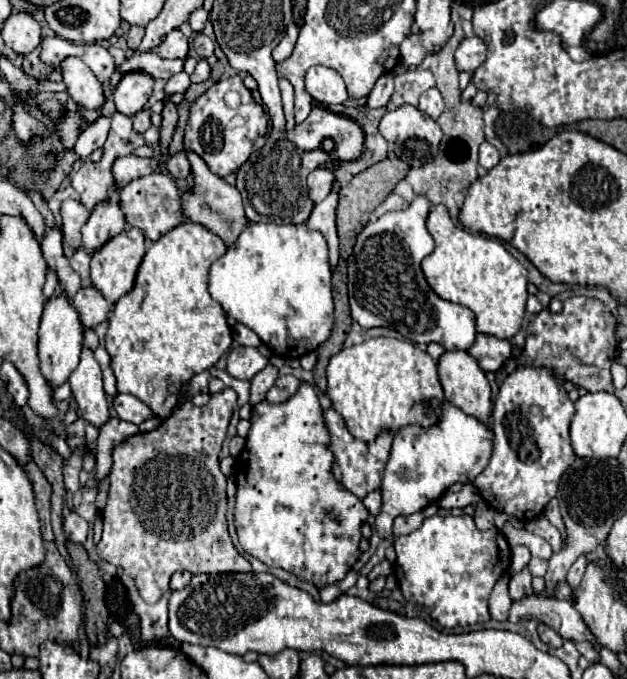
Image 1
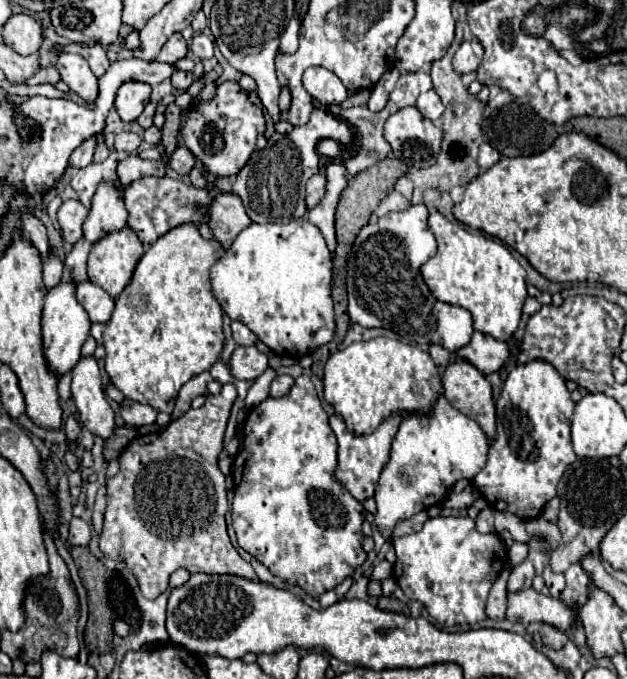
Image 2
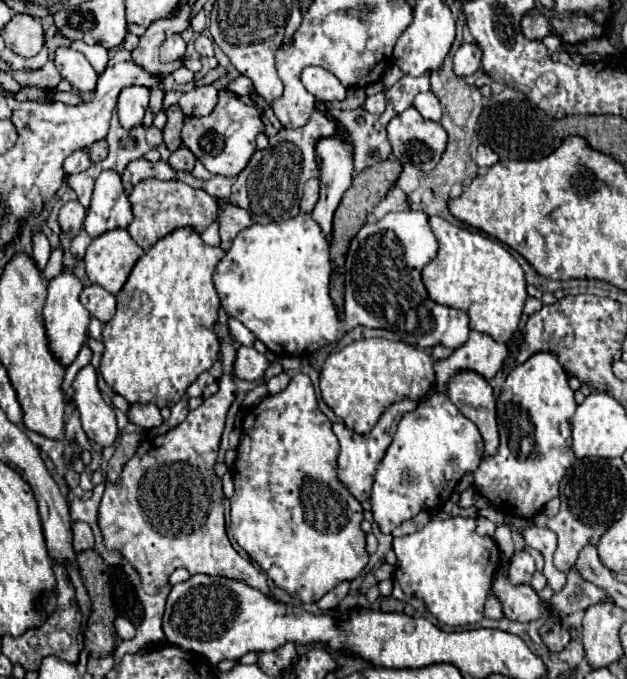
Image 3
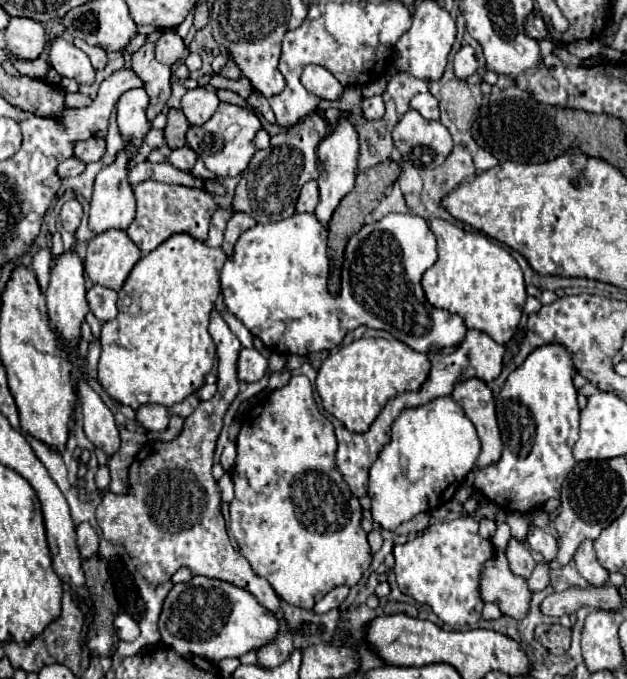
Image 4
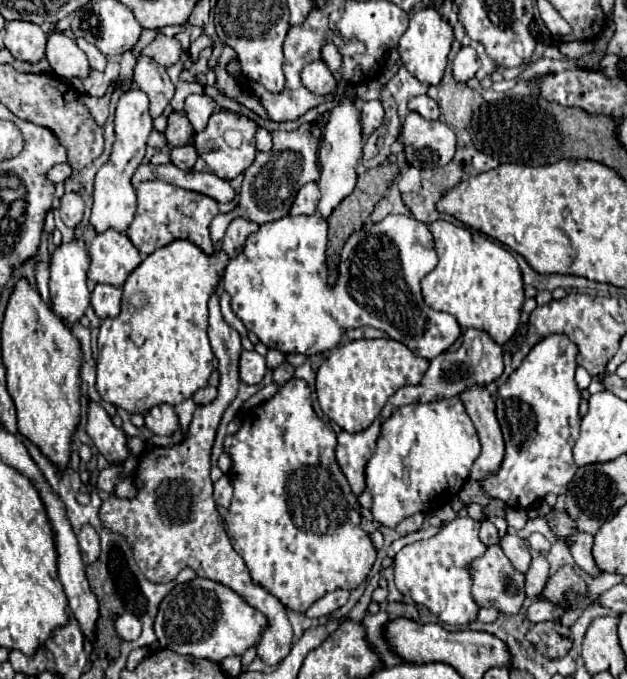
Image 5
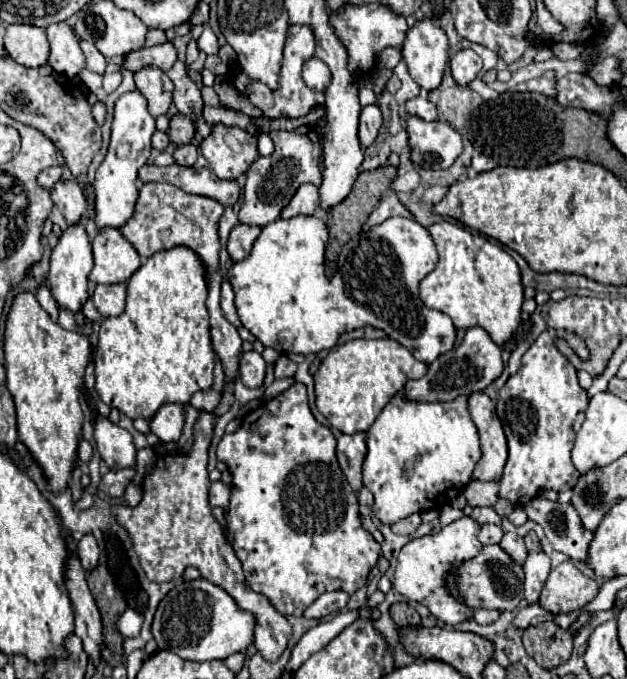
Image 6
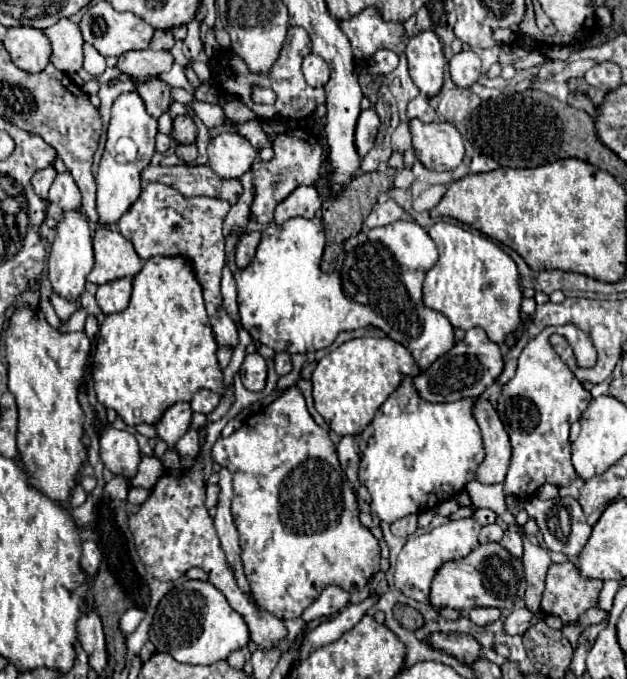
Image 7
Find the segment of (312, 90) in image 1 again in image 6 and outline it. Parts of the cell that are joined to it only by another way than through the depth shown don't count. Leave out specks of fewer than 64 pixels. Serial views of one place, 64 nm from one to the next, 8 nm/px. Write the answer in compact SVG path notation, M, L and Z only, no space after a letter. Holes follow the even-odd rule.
M312 58L302 68L302 80L306 82L306 86L310 90L324 92L328 88L328 84L332 82L332 74L330 74L330 68L322 60Z

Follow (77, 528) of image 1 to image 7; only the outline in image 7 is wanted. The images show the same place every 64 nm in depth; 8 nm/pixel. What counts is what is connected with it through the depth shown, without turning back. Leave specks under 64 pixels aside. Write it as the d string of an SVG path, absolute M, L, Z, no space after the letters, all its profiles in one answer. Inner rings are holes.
M86 540L82 542L82 558L80 558L80 566L82 570L92 578L98 572L100 566L100 550L96 546L94 540Z

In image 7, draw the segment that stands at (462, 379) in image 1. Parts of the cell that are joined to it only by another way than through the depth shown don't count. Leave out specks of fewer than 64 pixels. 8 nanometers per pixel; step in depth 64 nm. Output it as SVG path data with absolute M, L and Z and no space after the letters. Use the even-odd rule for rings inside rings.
M476 398L472 414L482 430L482 442L486 452L482 464L476 470L476 480L482 484L502 484L512 454L504 424L498 418L494 406L484 398Z

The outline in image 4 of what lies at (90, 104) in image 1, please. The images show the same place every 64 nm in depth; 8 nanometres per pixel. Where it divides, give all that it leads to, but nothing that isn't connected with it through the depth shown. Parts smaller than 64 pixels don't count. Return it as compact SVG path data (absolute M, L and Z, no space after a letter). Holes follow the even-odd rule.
M58 38L50 46L50 64L64 78L72 78L78 84L92 84L96 70L92 68L88 56L80 52L72 42Z

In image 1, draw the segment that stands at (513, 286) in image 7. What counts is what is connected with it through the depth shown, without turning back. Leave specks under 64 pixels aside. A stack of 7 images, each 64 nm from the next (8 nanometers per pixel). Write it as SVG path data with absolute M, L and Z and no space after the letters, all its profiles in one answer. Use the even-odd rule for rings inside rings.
M442 204L432 206L426 228L436 242L434 252L422 260L422 272L430 288L440 298L470 308L476 314L478 332L510 340L520 330L526 312L526 268L500 240L456 226Z

